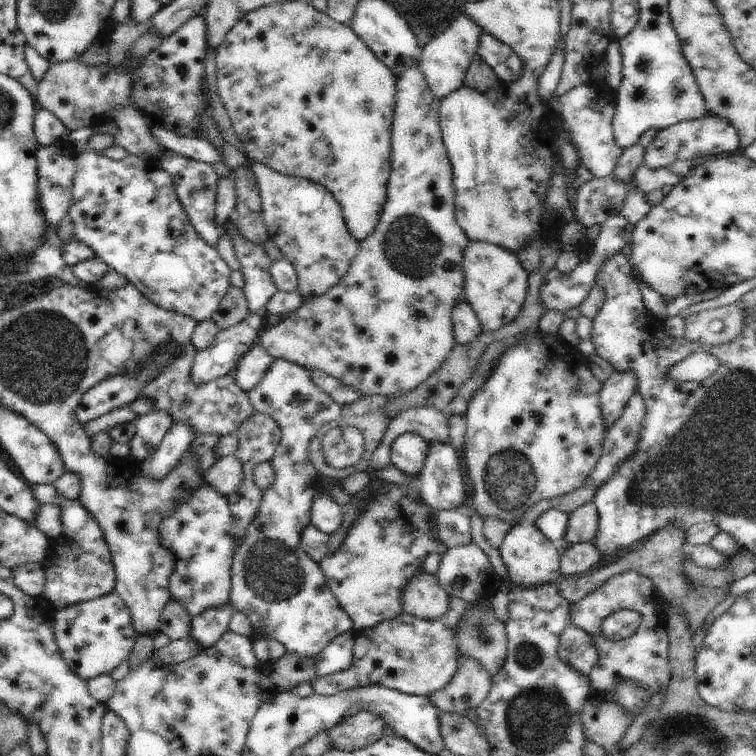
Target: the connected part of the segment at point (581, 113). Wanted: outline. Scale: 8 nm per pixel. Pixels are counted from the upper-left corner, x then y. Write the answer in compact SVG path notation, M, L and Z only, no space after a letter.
M591 80L572 88L560 97L560 119L564 120L571 138L577 146L579 162L596 178L608 176L623 153L613 133L613 116L616 112L617 90L610 89L605 80Z

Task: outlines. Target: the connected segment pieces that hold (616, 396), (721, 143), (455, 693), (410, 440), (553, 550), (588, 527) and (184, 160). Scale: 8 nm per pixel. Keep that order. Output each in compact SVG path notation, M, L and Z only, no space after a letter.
M616 371L603 384L600 390L600 410L604 416L604 432L608 432L620 418L620 413L636 393L636 384L636 374Z
M707 114L698 120L686 120L674 124L664 130L658 131L655 139L645 148L643 164L654 168L670 166L676 161L691 162L696 158L718 156L718 154L732 154L740 150L740 137L735 126L732 126L726 118Z
M460 655L454 678L428 700L441 712L465 715L468 708L477 709L484 702L492 688L492 678L476 658Z
M401 434L392 443L390 462L408 478L418 479L429 453L428 448L430 443L419 434Z
M536 525L513 526L504 537L500 545L500 556L508 570L509 585L511 587L534 588L543 584L550 584L562 578L559 565L559 547L546 538Z
M590 501L569 514L568 529L562 544L573 545L586 541L593 541L597 530L599 516L596 505Z
M170 148L160 150L157 154L156 166L164 172L169 172L172 176L172 182L174 182L174 188L176 188L176 196L186 212L190 224L194 226L196 234L200 238L204 239L204 242L208 243L208 246L216 248L220 236L224 234L222 227L216 224L216 190L218 190L218 182L220 175L214 172L214 168L211 164L197 161L178 152L173 152Z

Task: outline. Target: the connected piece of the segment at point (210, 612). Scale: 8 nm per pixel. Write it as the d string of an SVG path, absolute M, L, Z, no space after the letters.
M226 602L226 606L220 608L208 608L200 616L192 619L190 635L192 640L200 644L201 649L214 646L228 629L230 618L236 612L232 602Z

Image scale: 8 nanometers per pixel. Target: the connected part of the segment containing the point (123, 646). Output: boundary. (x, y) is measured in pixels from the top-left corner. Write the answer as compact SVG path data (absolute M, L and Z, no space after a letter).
M112 591L104 596L55 610L54 634L62 658L82 680L91 681L111 672L126 661L136 644L130 612L124 600Z

